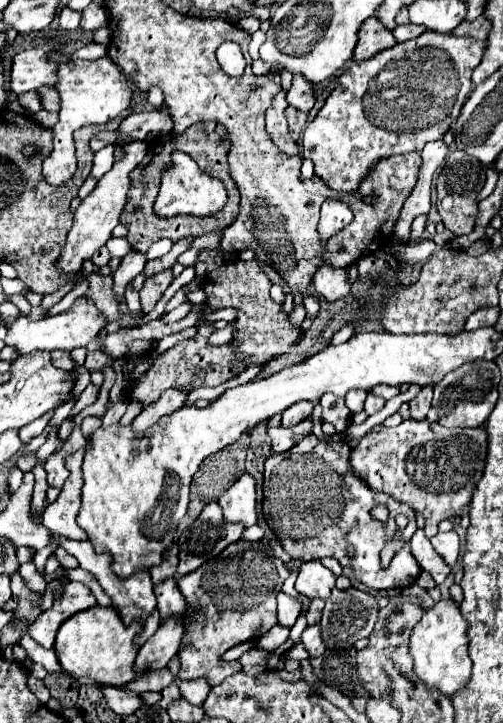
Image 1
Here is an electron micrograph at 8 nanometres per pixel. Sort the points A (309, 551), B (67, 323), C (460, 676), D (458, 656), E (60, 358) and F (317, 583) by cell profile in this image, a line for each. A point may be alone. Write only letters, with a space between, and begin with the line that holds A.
A
B
C D
E
F

